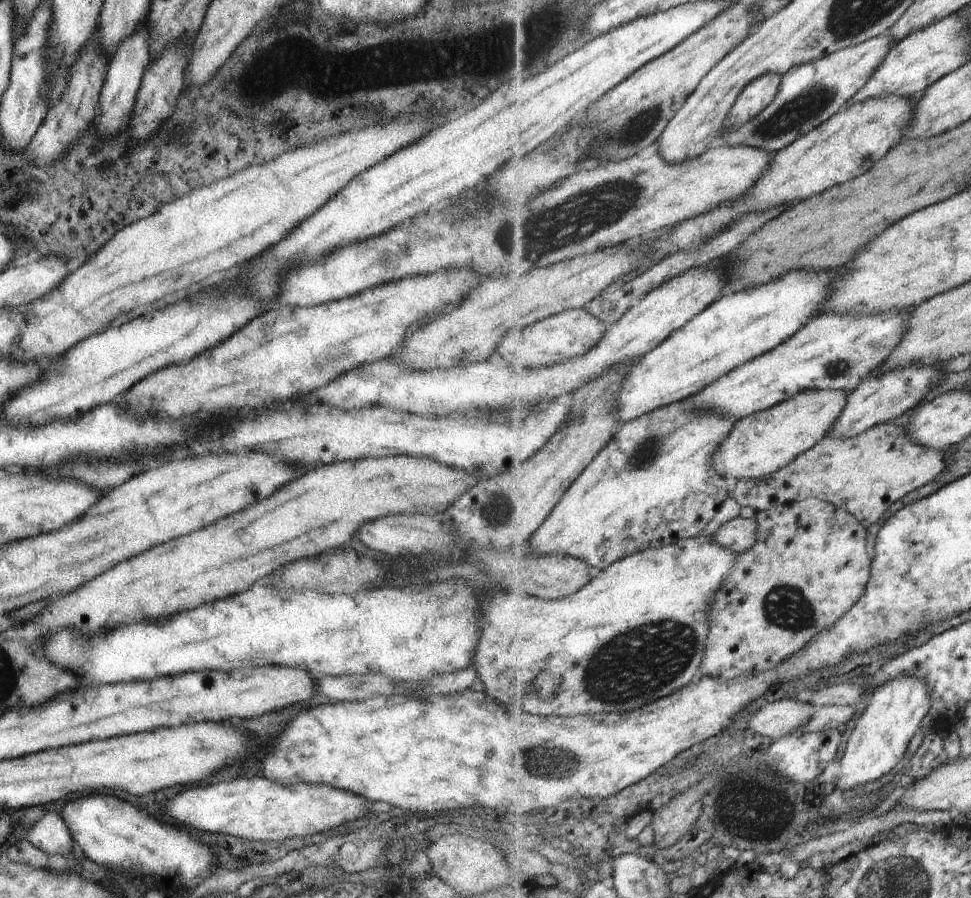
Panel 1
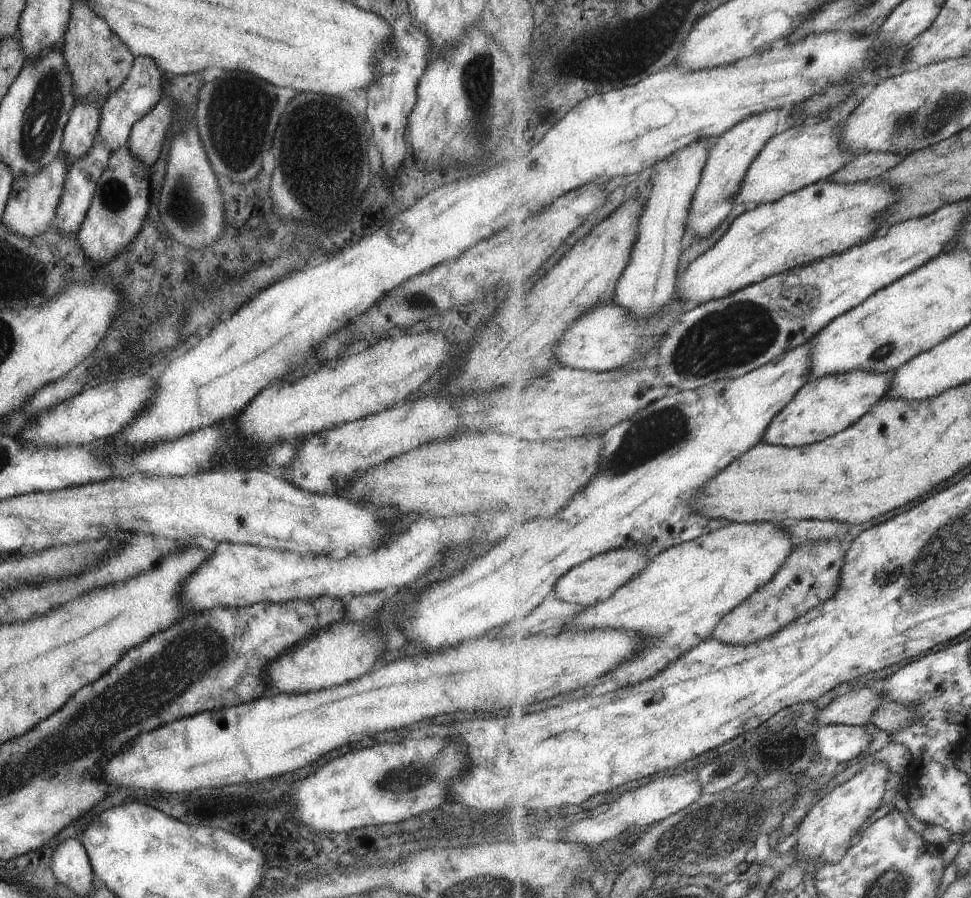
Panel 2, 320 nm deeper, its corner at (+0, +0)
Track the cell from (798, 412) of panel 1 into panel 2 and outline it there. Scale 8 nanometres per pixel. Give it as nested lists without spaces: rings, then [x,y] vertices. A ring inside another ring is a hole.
[[[857,369],[809,381],[768,426],[763,441],[774,445],[812,445],[847,430],[875,408],[892,390],[895,371],[880,373]]]

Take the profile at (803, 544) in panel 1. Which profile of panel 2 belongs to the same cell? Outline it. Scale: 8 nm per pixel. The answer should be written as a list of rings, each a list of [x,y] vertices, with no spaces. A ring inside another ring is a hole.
[[[840,539],[797,546],[775,578],[723,618],[713,636],[724,643],[750,645],[787,628],[838,592],[847,549]]]

